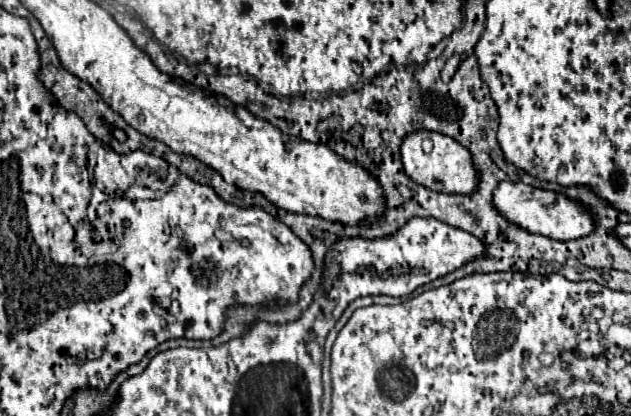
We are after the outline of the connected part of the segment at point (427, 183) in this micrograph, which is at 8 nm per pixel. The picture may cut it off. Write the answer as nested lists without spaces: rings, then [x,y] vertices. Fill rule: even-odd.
[[[416,131],[404,139],[400,151],[402,151],[402,163],[404,163],[406,175],[428,189],[448,193],[448,195],[454,195],[454,193],[472,195],[480,185],[480,171],[474,167],[472,153],[448,135]],[[428,141],[432,141],[432,149],[428,149]]]

